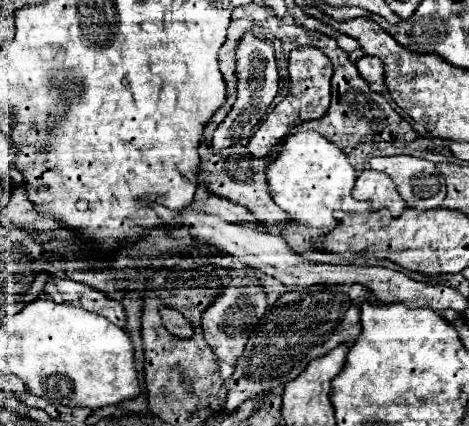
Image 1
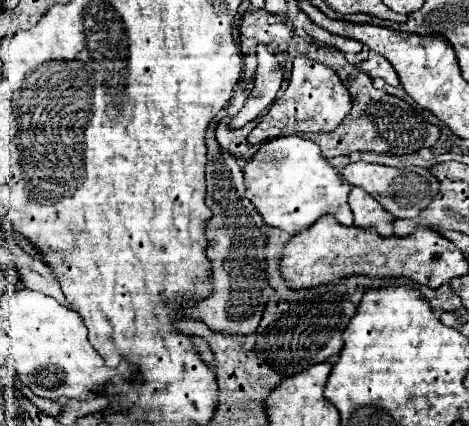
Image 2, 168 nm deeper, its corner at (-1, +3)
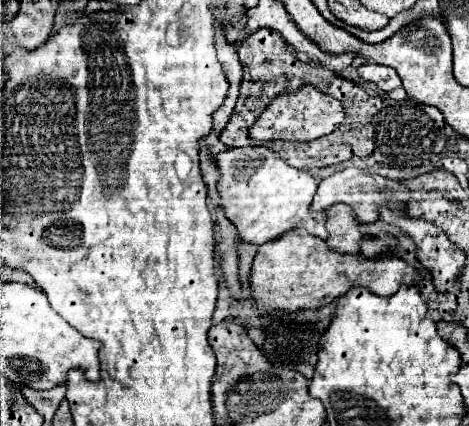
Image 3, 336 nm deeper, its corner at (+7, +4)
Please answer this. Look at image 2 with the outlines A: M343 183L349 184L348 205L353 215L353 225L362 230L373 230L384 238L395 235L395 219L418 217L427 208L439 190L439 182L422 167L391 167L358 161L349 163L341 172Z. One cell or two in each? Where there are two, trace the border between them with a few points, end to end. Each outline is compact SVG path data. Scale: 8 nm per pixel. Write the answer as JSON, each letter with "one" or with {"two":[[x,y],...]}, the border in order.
{"A":{"two":[[351,187],[361,187],[395,218]]}}

